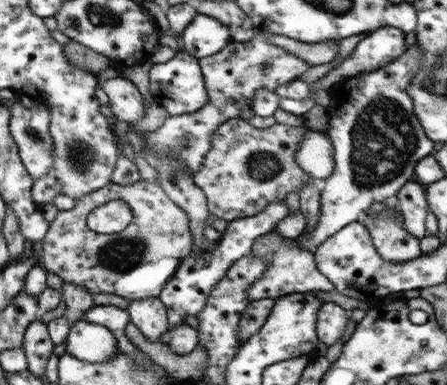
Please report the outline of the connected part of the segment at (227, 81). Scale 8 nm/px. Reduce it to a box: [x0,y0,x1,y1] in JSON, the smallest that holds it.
[144,37,311,177]

